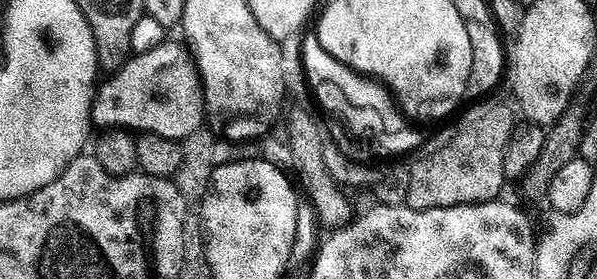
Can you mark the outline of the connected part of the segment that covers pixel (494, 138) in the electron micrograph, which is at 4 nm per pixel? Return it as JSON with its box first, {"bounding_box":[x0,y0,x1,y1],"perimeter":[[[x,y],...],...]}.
{"bounding_box":[406,100,517,210],"perimeter":[[[491,100],[474,103],[475,114],[471,114],[471,122],[463,126],[463,134],[455,138],[455,146],[447,146],[447,150],[443,150],[443,154],[435,154],[435,158],[419,156],[416,157],[416,162],[410,163],[411,175],[406,205],[415,210],[449,208],[493,202],[502,195],[499,193],[505,185],[503,153],[505,144],[509,144],[509,136],[515,131],[517,114],[510,105],[507,107],[503,102],[487,101]]]}

